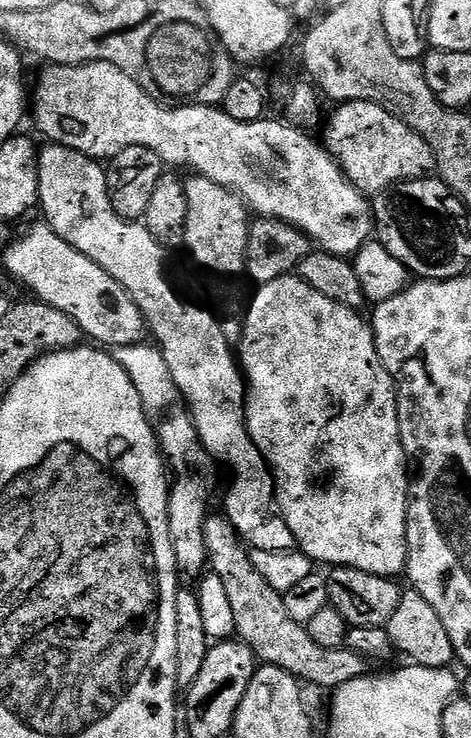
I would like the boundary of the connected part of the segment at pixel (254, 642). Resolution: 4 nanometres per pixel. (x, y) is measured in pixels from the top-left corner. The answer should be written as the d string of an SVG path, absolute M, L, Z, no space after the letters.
M209 515L204 522L203 538L206 542L210 572L222 580L227 601L233 610L235 635L240 643L246 645L256 655L261 665L278 666L305 685L317 684L320 688L328 688L327 690L341 688L346 682L365 675L364 657L359 656L357 652L351 652L346 646L343 648L318 646L318 642L310 638L307 627L294 622L294 618L286 614L282 593L274 590L270 582L266 582L262 574L258 574L251 555L246 551L245 545L226 516Z

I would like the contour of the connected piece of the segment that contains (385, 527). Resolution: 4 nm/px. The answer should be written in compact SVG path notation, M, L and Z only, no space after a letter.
M289 274L269 284L261 284L255 289L256 297L248 304L248 313L242 316L242 331L238 337L238 363L242 369L242 380L246 385L244 397L244 425L260 455L264 458L274 481L274 504L278 515L284 519L294 534L296 548L317 565L339 566L366 570L366 574L396 578L405 571L408 563L408 543L406 542L406 522L408 521L408 486L410 483L410 461L400 441L398 410L396 409L396 389L390 374L378 358L371 323L360 317L355 308L334 302L326 294L318 294L299 275Z

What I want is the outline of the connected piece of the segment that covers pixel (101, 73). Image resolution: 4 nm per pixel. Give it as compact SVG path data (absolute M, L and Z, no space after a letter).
M92 61L91 64L53 64L43 69L45 72L36 80L36 93L30 96L30 116L36 119L36 128L45 136L45 141L53 144L61 144L67 148L78 150L82 154L92 157L94 160L107 162L112 157L117 156L122 150L126 150L130 146L142 146L146 150L154 150L154 154L158 154L165 165L176 168L193 168L191 171L198 176L204 176L210 182L214 182L223 188L229 188L230 191L236 193L245 205L257 217L273 216L275 220L284 220L288 224L295 226L300 232L303 232L313 245L318 246L319 251L328 252L332 256L351 257L362 245L369 243L371 234L374 232L374 220L370 215L369 205L364 204L365 197L362 195L361 189L353 184L339 167L323 151L316 149L314 141L310 140L306 133L299 127L293 126L291 123L285 122L283 119L271 120L265 118L258 122L234 122L234 118L230 118L230 114L226 114L223 107L213 106L211 104L181 104L179 106L169 106L167 103L161 102L156 97L151 96L146 90L142 90L142 86L138 86L138 82L134 82L134 78L130 78L130 74L122 74L122 70L118 70L118 66L107 64L106 62Z

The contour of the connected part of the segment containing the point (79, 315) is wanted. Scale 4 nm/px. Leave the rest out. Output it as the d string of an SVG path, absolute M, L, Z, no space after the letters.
M32 224L15 240L16 237L3 249L3 271L15 283L17 280L25 284L39 303L62 310L62 314L69 316L87 339L88 336L92 339L89 341L105 349L115 350L145 339L144 315L138 310L134 298L130 298L126 289L114 282L114 278L110 278L102 266L86 258L86 254L74 250L70 242L58 238L48 224Z

